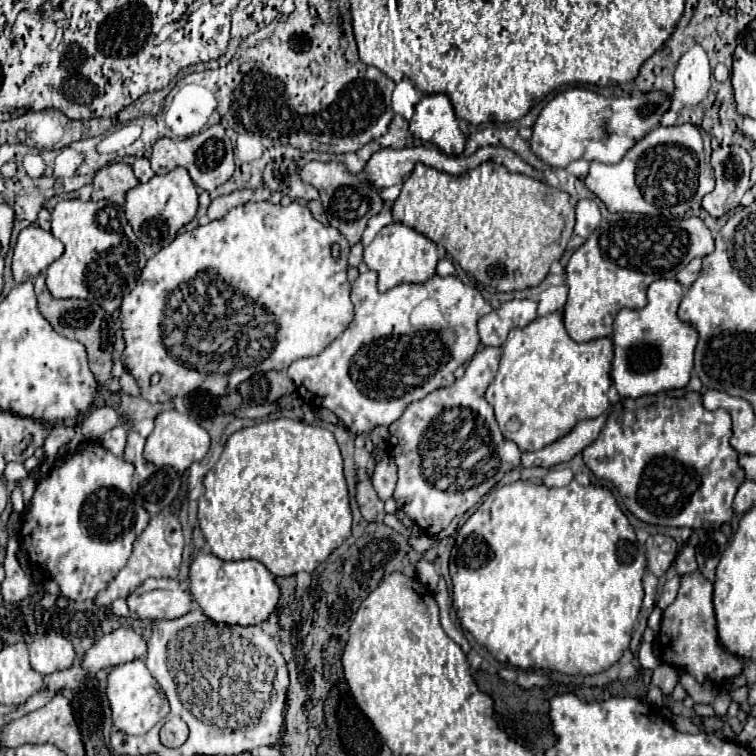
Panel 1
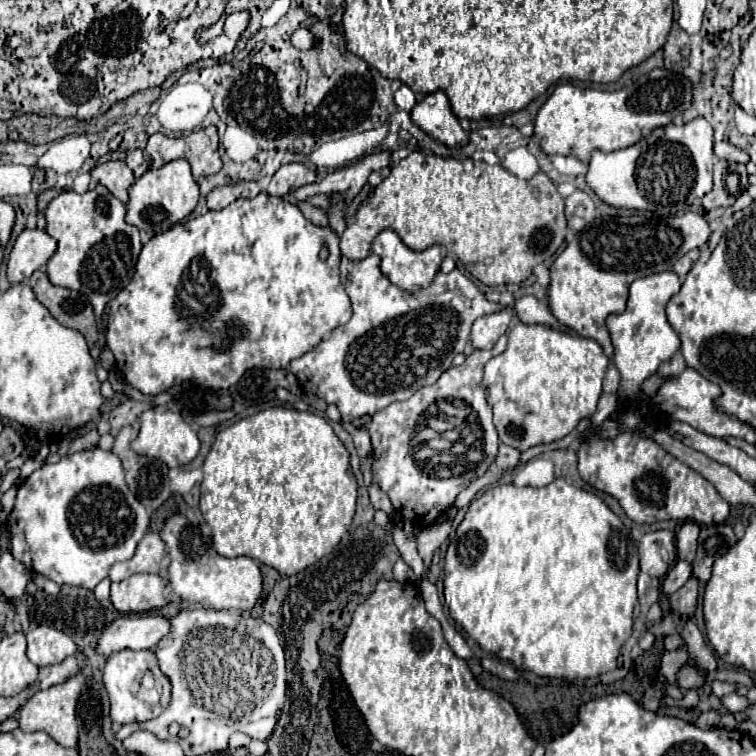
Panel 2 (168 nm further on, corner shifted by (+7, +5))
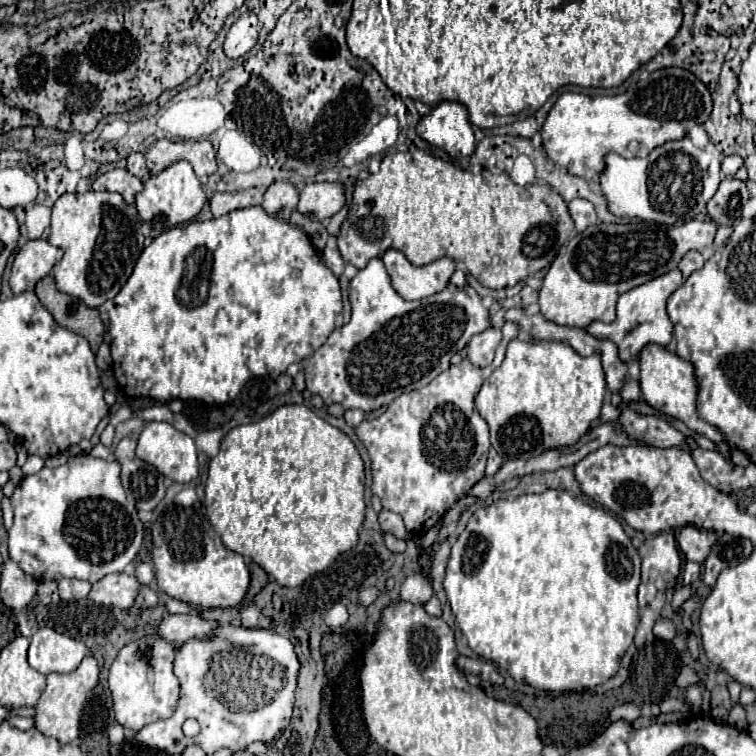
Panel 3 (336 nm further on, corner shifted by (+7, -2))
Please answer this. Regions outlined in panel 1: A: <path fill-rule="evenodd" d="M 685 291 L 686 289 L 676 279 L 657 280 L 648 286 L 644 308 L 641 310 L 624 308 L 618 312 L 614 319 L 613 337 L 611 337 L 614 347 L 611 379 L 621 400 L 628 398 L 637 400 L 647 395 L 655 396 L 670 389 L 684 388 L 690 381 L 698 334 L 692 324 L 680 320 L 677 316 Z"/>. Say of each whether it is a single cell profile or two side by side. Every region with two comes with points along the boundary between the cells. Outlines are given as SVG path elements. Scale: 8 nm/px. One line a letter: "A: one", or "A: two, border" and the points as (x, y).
A: one

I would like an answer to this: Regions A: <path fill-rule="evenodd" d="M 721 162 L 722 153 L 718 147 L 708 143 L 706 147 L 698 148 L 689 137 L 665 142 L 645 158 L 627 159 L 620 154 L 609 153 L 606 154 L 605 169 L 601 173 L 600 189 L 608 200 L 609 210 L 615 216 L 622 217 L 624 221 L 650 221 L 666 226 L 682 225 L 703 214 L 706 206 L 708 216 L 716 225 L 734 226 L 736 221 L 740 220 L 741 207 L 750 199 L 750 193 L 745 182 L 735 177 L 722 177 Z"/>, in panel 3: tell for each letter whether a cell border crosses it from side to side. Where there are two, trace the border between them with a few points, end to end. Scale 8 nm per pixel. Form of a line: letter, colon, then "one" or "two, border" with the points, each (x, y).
A: two, border (723, 178), (706, 203), (706, 207)

